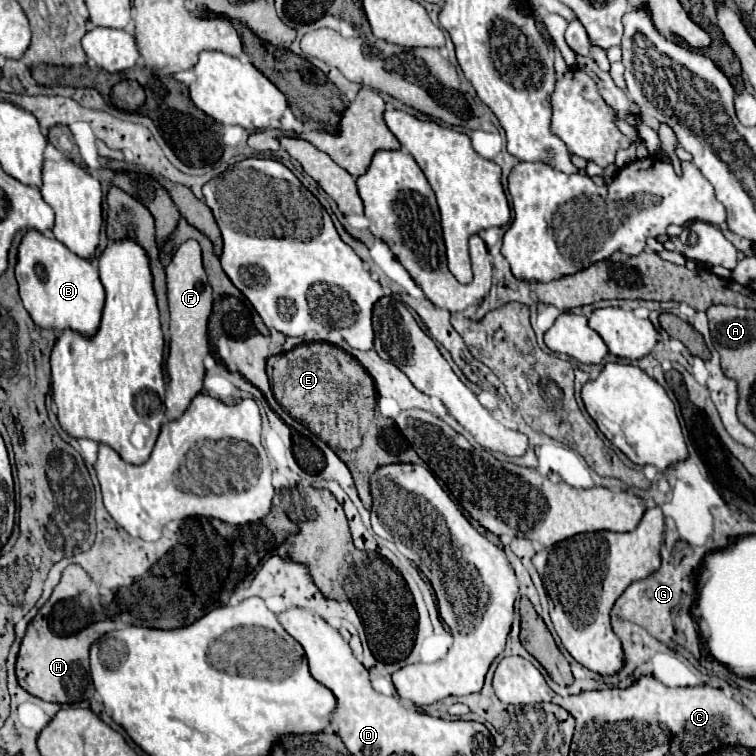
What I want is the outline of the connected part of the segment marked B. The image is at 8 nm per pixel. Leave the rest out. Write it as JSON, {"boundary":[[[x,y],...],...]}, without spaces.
{"boundary":[[[28,230],[22,236],[16,254],[14,274],[18,280],[22,304],[36,322],[36,326],[52,328],[56,332],[70,328],[86,336],[92,336],[98,330],[104,308],[104,286],[98,278],[98,270],[94,264],[70,252],[50,234]]]}

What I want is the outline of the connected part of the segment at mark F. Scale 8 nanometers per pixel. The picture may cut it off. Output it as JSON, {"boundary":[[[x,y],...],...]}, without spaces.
{"boundary":[[[188,240],[176,250],[166,268],[166,280],[170,302],[170,382],[166,386],[166,416],[174,420],[202,390],[204,356],[208,354],[206,324],[212,312],[212,286],[206,280],[200,246],[196,240]]]}

